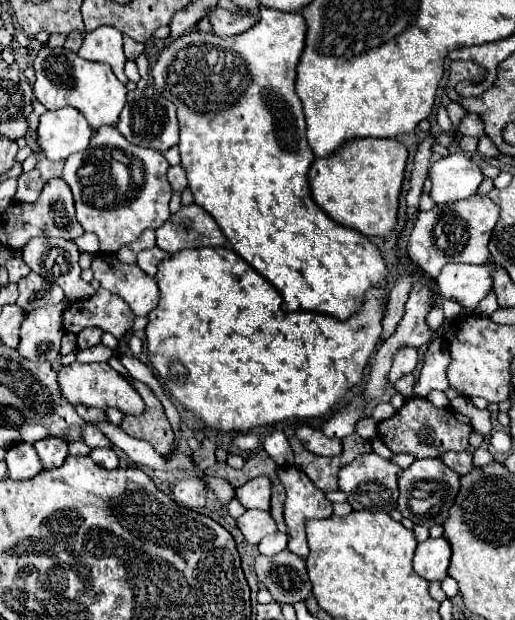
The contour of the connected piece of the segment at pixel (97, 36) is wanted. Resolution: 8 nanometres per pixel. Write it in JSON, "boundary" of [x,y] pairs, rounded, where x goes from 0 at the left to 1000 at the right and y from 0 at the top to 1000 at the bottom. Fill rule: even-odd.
{"boundary":[[[196,42],[173,55],[165,55],[161,74],[153,77],[153,90],[212,103],[223,116],[223,123],[247,135],[247,123],[239,116],[243,106],[243,87],[239,87],[239,55],[219,42]]]}

